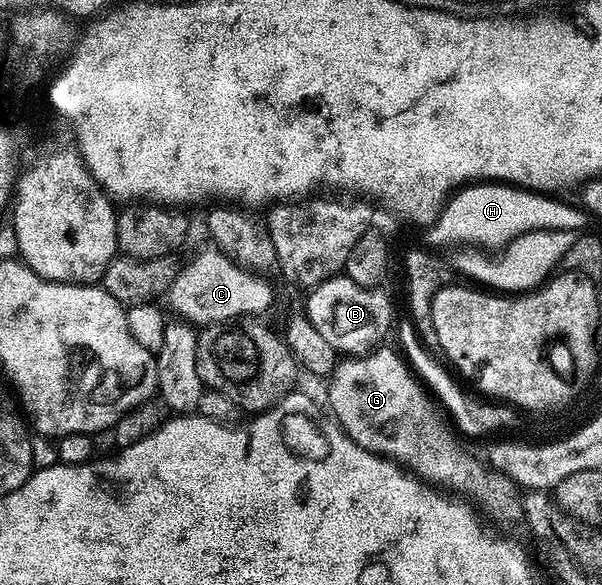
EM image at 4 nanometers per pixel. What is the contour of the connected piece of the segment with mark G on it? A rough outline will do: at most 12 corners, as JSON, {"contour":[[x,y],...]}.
{"contour":[[403,356],[341,360],[344,434],[427,486],[519,524],[516,483],[485,465]]}

